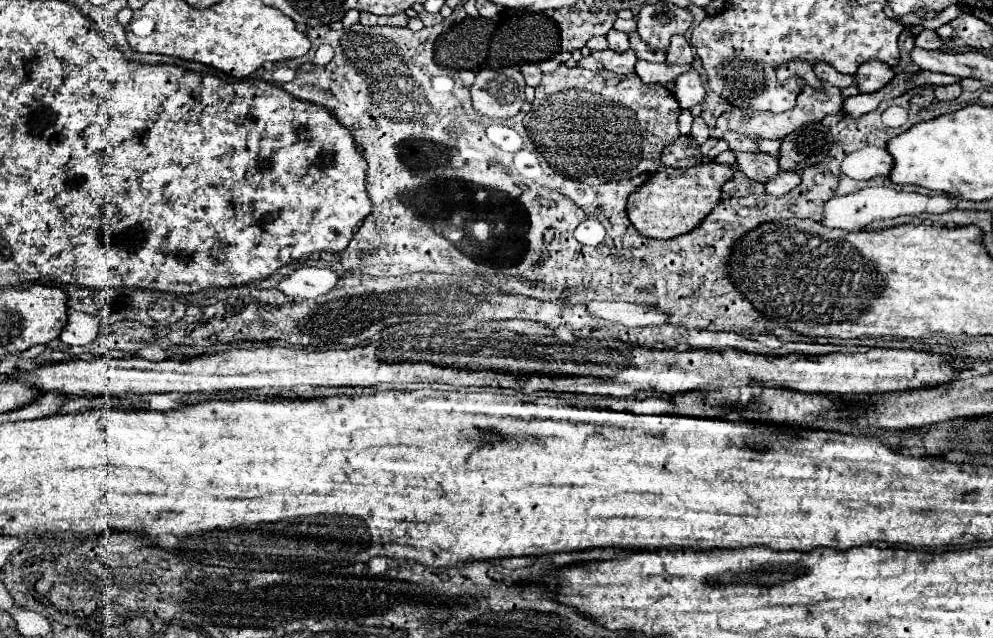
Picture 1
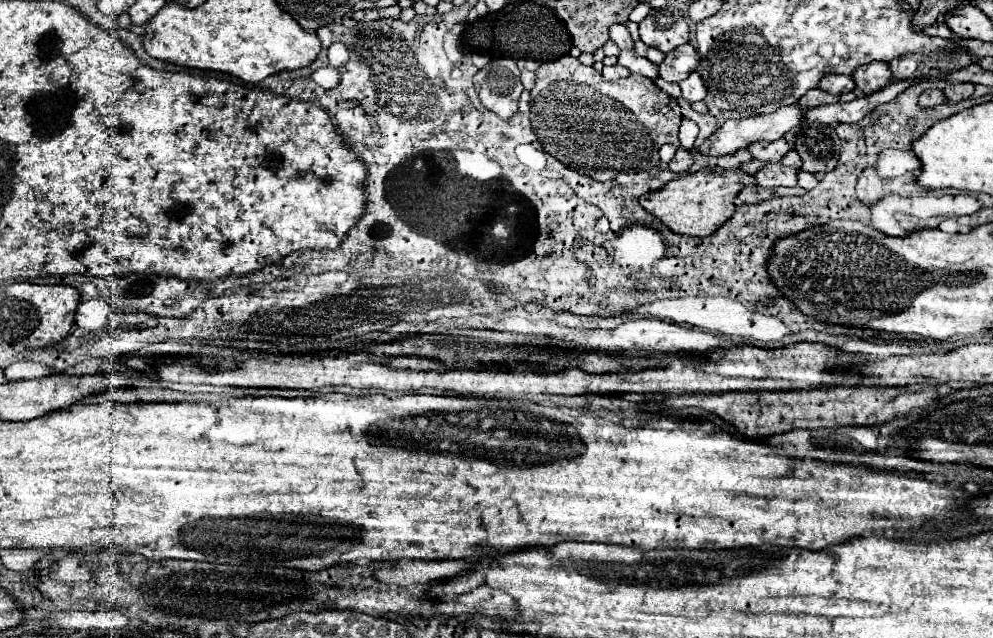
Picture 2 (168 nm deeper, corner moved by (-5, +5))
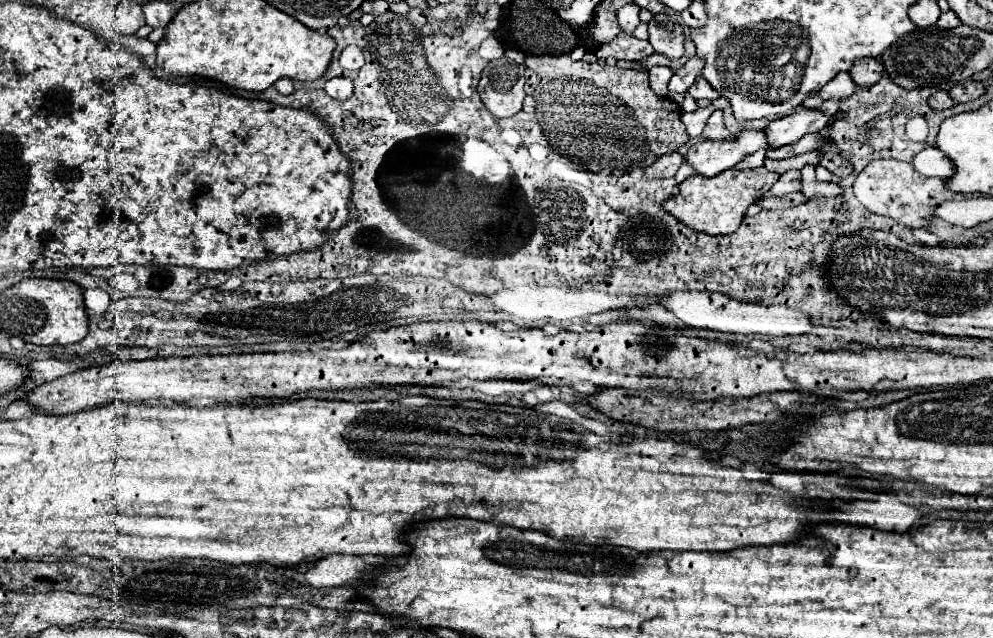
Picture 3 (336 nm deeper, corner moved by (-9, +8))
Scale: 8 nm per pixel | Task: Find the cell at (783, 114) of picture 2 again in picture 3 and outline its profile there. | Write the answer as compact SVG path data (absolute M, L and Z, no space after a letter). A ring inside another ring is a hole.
M741 131L735 141L697 141L689 145L685 161L703 177L715 177L727 169L733 169L745 155L763 149L765 133Z

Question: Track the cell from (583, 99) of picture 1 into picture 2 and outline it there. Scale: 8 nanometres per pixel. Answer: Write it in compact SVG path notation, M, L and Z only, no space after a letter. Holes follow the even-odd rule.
M567 54L539 66L531 98L541 100L539 106L531 104L533 132L537 132L543 150L565 166L563 178L573 190L575 182L587 182L587 170L635 170L633 166L659 166L659 148L663 144L679 146L679 122L683 118L679 102L641 74L629 74L627 78L607 82L601 78L601 72L583 66L577 58Z

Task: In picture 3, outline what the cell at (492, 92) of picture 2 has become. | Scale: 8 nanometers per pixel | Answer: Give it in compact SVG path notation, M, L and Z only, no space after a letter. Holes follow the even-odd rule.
M509 57L491 61L479 79L477 91L489 113L499 119L513 117L521 111L525 99L525 65Z

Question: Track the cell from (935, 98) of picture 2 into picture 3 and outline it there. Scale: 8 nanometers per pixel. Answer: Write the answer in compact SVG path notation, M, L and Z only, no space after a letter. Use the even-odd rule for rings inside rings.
M937 91L937 93L933 93L933 95L929 97L929 107L943 111L943 109L953 107L953 99L949 97L947 91Z

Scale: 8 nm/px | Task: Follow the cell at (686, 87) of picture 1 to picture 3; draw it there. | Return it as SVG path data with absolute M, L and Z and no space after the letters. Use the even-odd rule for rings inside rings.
M701 75L697 77L697 81L691 85L691 89L689 89L689 95L693 97L693 99L717 99L717 97L721 97Z

